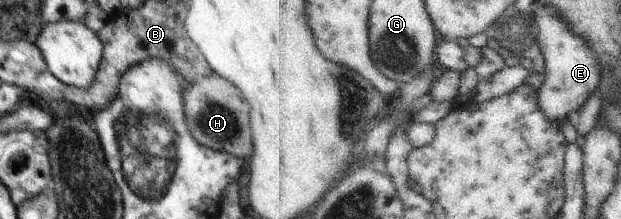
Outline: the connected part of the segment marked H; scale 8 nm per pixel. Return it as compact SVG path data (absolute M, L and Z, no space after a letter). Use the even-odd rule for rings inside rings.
M218 75L189 82L184 91L184 115L190 129L190 135L214 151L224 151L238 157L250 155L250 121L248 121L248 103L242 99L238 87Z

